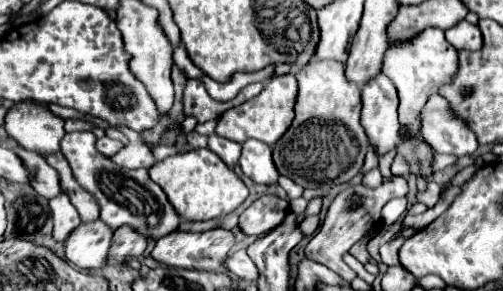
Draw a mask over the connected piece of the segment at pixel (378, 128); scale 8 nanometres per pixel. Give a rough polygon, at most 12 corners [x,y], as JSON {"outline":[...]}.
{"outline":[[384,73],[362,87],[360,123],[378,157],[398,143],[398,93]]}

